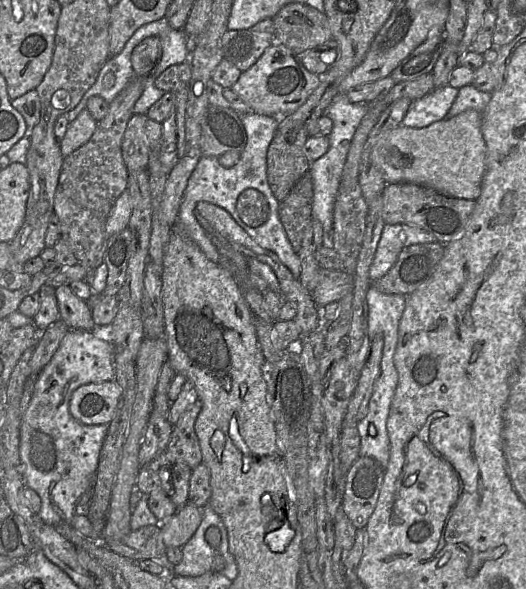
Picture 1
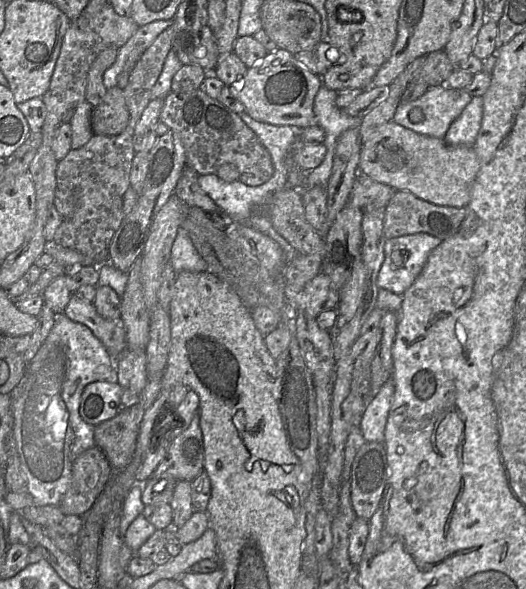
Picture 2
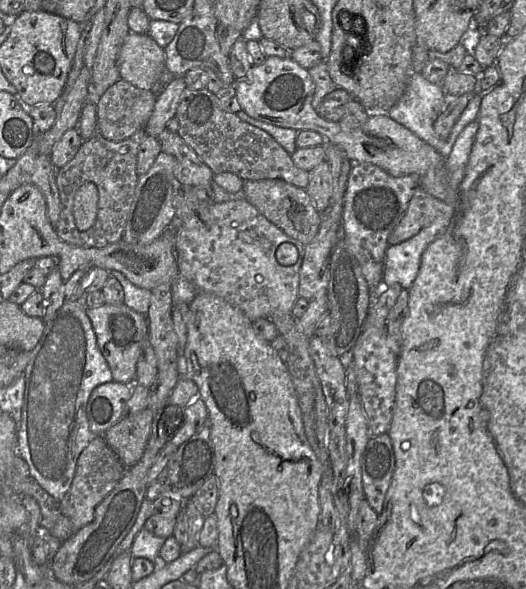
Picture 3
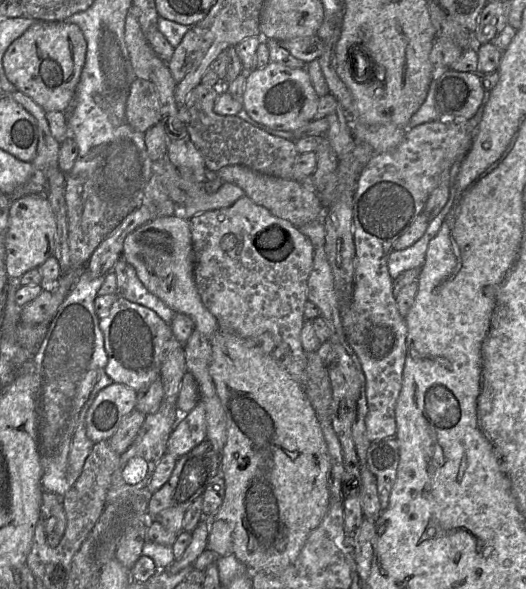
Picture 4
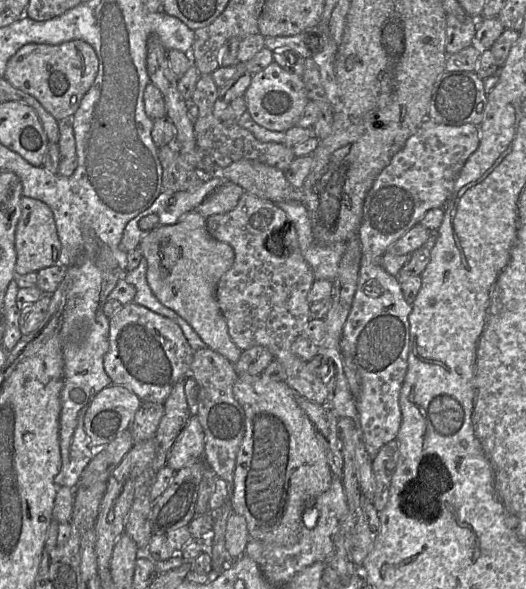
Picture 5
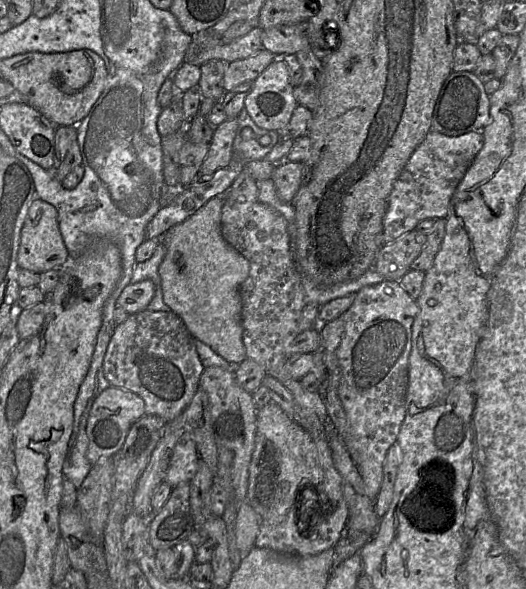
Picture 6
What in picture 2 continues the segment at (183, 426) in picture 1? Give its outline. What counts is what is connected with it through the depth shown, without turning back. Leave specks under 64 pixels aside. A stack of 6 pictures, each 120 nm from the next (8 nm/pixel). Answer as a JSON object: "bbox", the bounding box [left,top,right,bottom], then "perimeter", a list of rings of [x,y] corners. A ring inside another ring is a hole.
{"bbox":[152,411,205,482],"perimeter":[[[199,411],[187,429],[182,431],[181,427],[180,420],[172,432],[168,430],[171,436],[177,436],[171,440],[165,459],[152,476],[191,482],[204,471],[205,450]]]}

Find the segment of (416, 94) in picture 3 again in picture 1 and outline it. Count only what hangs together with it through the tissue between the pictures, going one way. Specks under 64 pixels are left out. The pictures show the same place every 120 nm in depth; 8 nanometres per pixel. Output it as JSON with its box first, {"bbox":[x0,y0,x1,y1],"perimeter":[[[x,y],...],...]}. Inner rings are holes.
{"bbox":[402,84,458,128],"perimeter":[[[449,84],[434,88],[427,95],[413,101],[402,120],[402,125],[412,128],[424,128],[444,119],[457,94],[458,89]]]}

